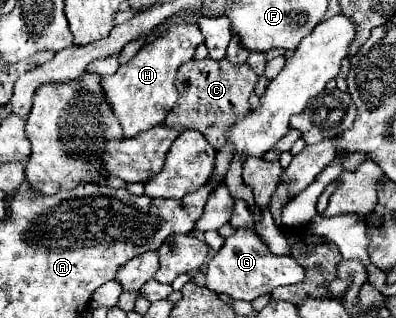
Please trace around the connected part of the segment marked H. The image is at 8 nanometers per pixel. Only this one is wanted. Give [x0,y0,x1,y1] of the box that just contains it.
[101,23,203,137]

